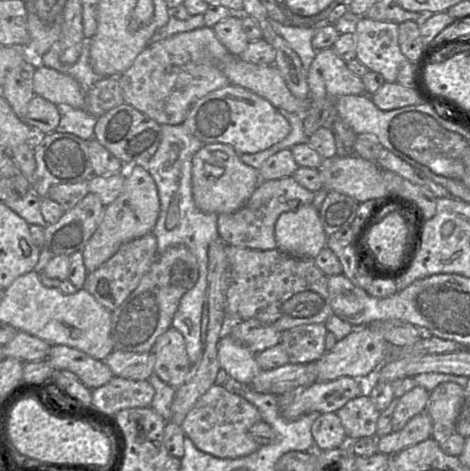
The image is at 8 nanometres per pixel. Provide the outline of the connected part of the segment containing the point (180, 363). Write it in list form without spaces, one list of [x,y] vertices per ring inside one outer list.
[[[170,327],[157,338],[151,352],[154,355],[154,373],[173,388],[181,386],[191,368],[183,335],[175,328]]]

